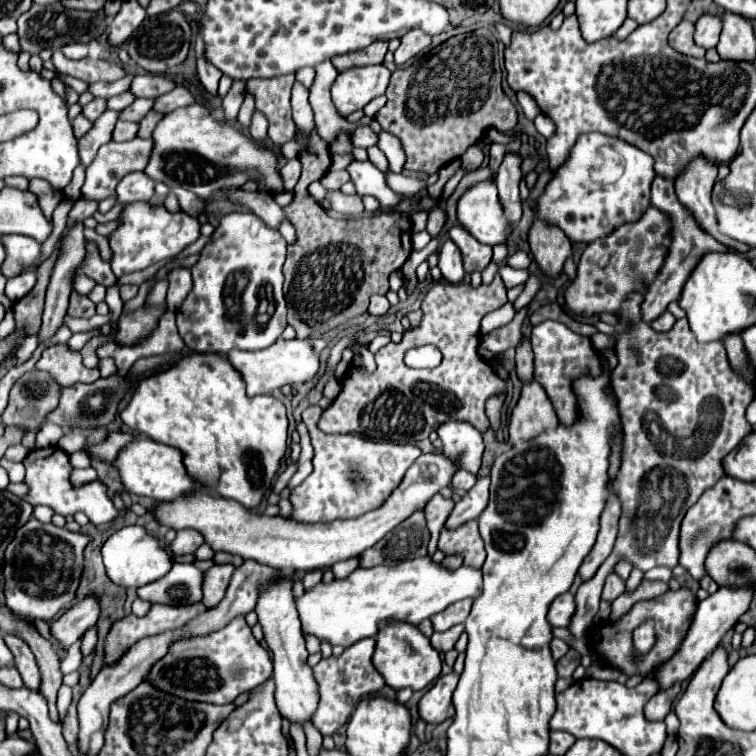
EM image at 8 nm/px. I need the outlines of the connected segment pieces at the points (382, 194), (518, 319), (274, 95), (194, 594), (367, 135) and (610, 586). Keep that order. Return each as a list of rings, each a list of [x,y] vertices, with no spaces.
[[[352,161],[348,167],[352,183],[356,185],[358,195],[372,195],[380,201],[382,207],[394,209],[404,199],[402,195],[394,193],[386,185],[386,177],[380,169],[376,169],[370,161]]]
[[[526,307],[522,311],[518,311],[516,317],[508,325],[498,327],[498,329],[490,331],[488,335],[484,335],[482,347],[490,349],[492,353],[504,353],[504,351],[516,347],[520,341],[520,327],[522,327],[524,317],[526,317]]]
[[[280,75],[274,79],[250,79],[246,85],[256,97],[256,109],[262,111],[270,123],[270,139],[274,145],[284,145],[294,137],[294,121],[290,111],[290,89],[294,75]]]
[[[174,563],[168,575],[138,589],[138,597],[162,605],[194,605],[202,601],[204,573],[192,563]]]
[[[358,127],[354,133],[352,133],[352,145],[354,147],[372,147],[378,143],[378,135],[370,129],[370,127]]]
[[[612,573],[608,579],[606,579],[606,585],[604,585],[604,593],[602,593],[602,599],[612,603],[616,597],[620,597],[624,593],[624,581]]]

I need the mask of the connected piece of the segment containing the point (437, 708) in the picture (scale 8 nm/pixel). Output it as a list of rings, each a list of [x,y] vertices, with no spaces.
[[[448,673],[438,677],[434,687],[420,699],[420,717],[428,723],[442,723],[444,719],[454,717],[452,693],[458,685],[460,675]]]

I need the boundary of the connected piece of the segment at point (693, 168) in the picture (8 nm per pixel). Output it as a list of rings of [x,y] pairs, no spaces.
[[[694,159],[690,167],[676,179],[676,195],[684,209],[688,209],[694,221],[704,229],[708,235],[718,239],[720,243],[732,247],[734,251],[742,251],[742,243],[726,237],[718,229],[718,219],[712,207],[712,187],[716,181],[718,169],[714,163],[706,163],[702,159]]]

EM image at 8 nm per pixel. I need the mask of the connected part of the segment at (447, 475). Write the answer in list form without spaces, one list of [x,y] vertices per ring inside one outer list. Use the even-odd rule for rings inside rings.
[[[442,453],[420,455],[418,461],[408,469],[402,485],[390,495],[390,499],[356,519],[332,521],[332,523],[298,523],[294,519],[284,517],[268,517],[258,515],[234,503],[230,499],[218,499],[218,495],[206,495],[206,491],[192,491],[176,497],[174,501],[160,501],[154,509],[154,519],[174,531],[180,529],[196,529],[202,533],[206,543],[214,551],[226,551],[232,555],[240,555],[242,559],[254,559],[258,563],[278,567],[280,571],[314,571],[314,569],[330,569],[334,563],[362,555],[374,543],[378,543],[388,531],[392,531],[398,523],[410,517],[418,507],[436,495],[442,487],[450,485],[452,473],[456,471],[454,463],[448,461]]]

